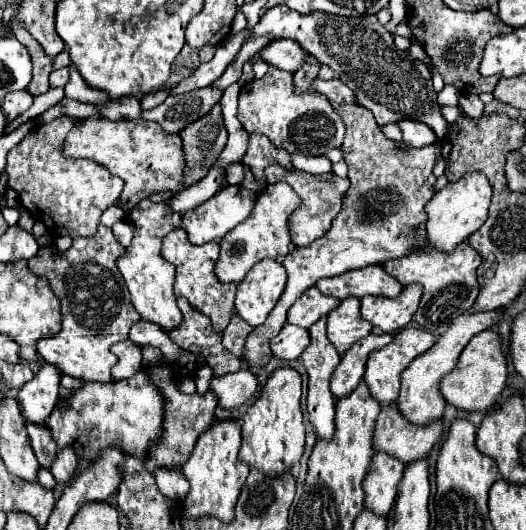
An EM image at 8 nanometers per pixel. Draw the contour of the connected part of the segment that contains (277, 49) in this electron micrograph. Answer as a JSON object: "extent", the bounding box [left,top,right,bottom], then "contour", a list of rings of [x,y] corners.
{"extent":[258,39,308,73],"contour":[[[280,39],[280,41],[272,41],[270,45],[266,45],[258,55],[264,63],[278,67],[282,71],[294,73],[298,67],[302,67],[308,53],[302,51],[300,45],[296,45],[294,41]]]}

